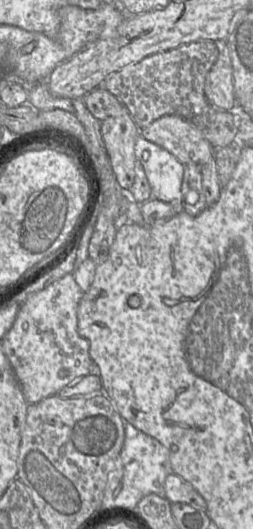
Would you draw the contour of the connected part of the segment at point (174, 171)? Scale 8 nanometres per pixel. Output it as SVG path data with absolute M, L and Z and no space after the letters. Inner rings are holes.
M142 135L135 143L135 157L144 168L151 186L151 198L166 203L180 202L184 165L169 151Z

